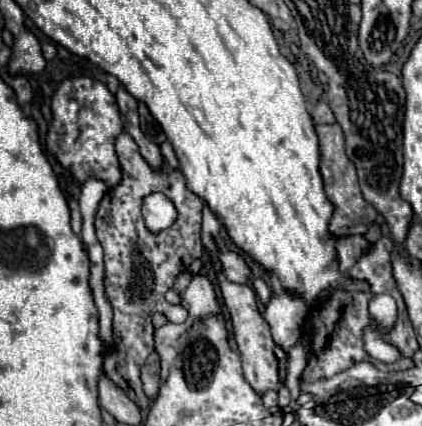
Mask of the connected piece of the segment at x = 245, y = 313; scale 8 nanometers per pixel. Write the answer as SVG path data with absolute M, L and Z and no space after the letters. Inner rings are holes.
M218 275L218 281L220 281L222 295L224 295L224 303L230 311L230 317L232 317L234 339L238 343L238 353L240 353L240 359L242 359L244 379L250 383L250 387L258 395L264 395L270 389L278 391L284 385L284 379L286 379L286 361L288 359L286 359L286 353L282 349L280 349L280 355L276 353L276 343L272 341L270 327L258 311L256 293L248 285L230 283L224 275Z

